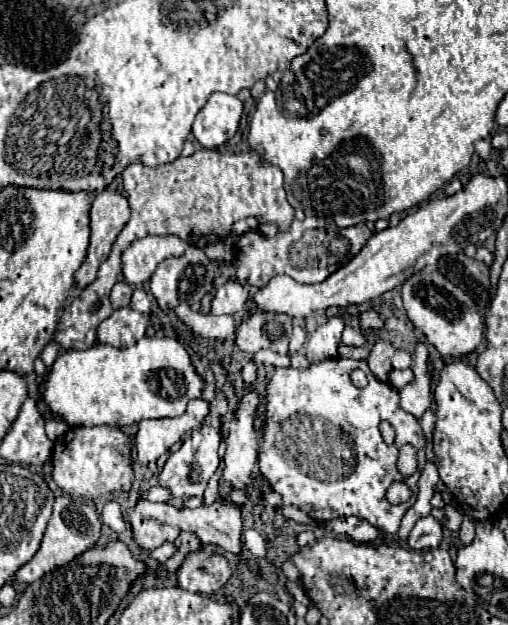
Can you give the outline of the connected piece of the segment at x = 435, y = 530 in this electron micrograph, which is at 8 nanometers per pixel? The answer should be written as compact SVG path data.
M432 515L420 519L408 537L408 545L416 551L434 549L440 545L440 541L442 541L442 525Z

